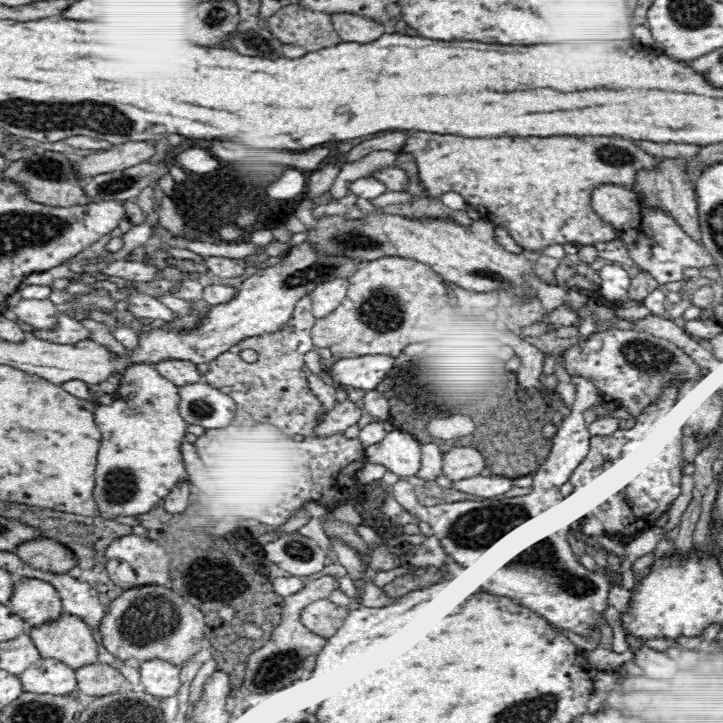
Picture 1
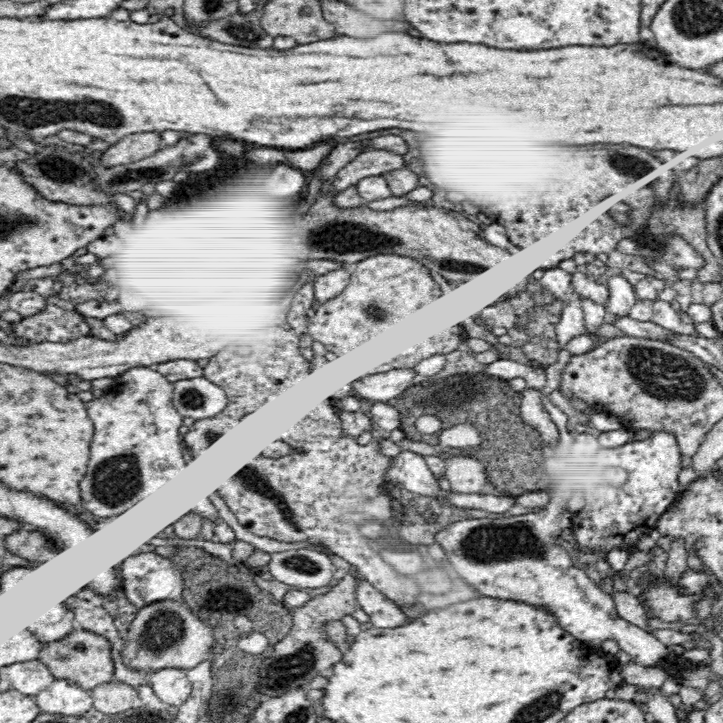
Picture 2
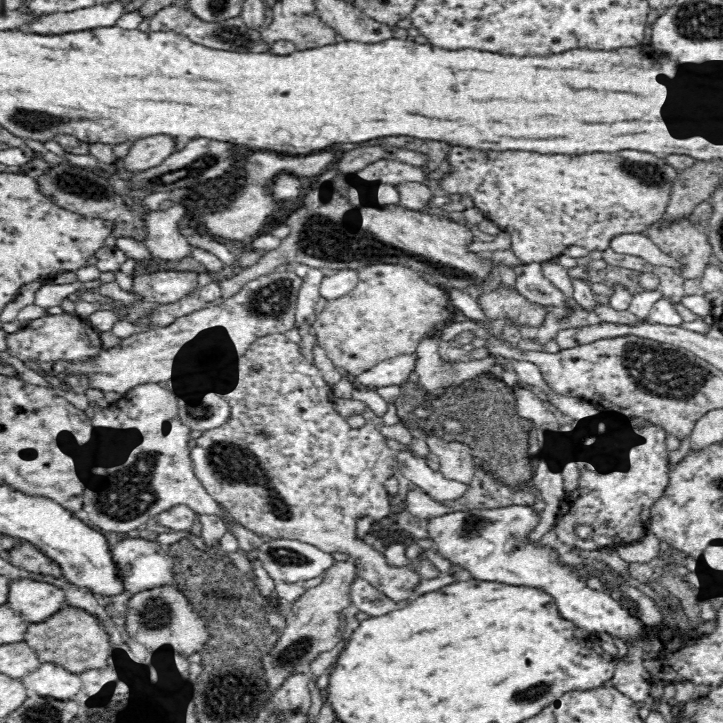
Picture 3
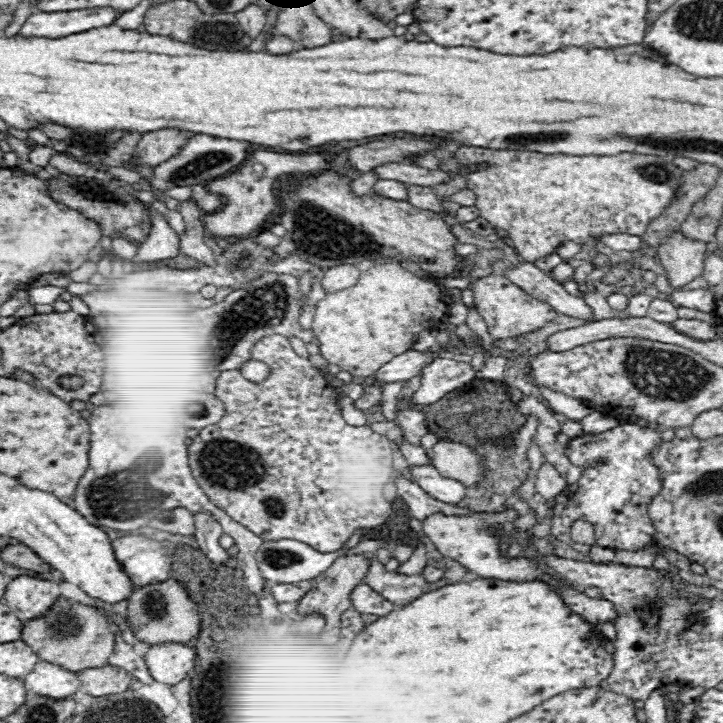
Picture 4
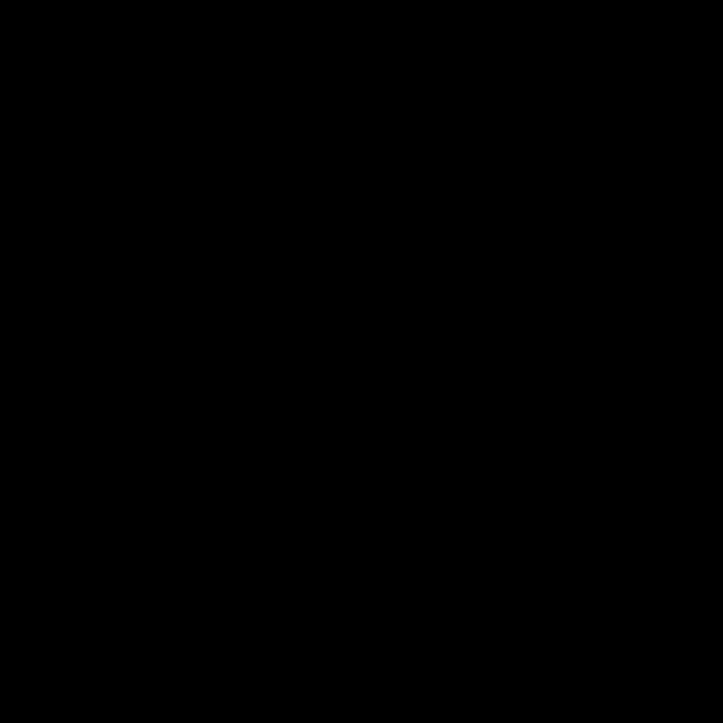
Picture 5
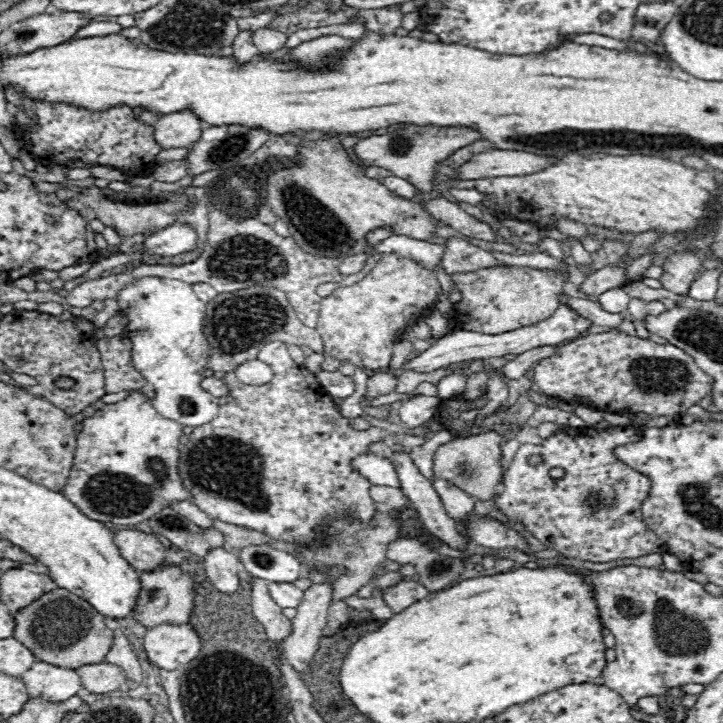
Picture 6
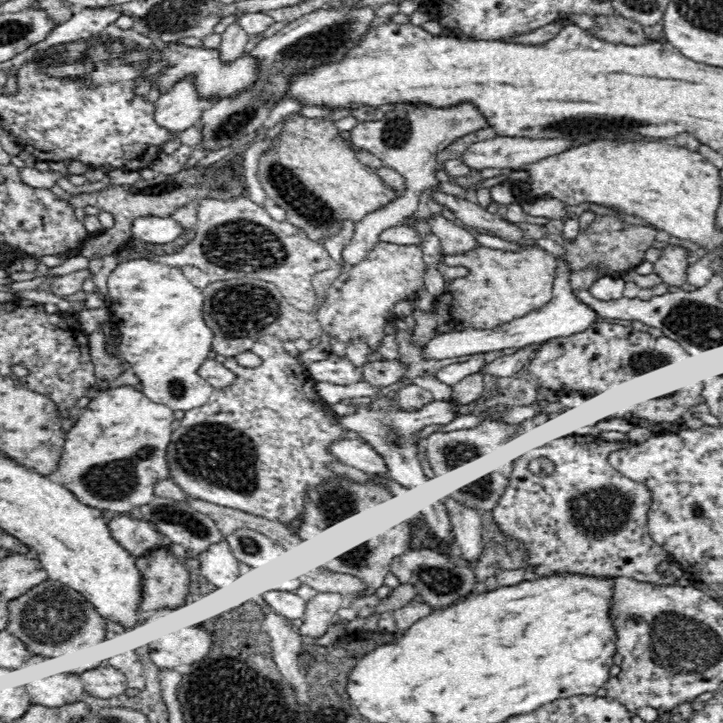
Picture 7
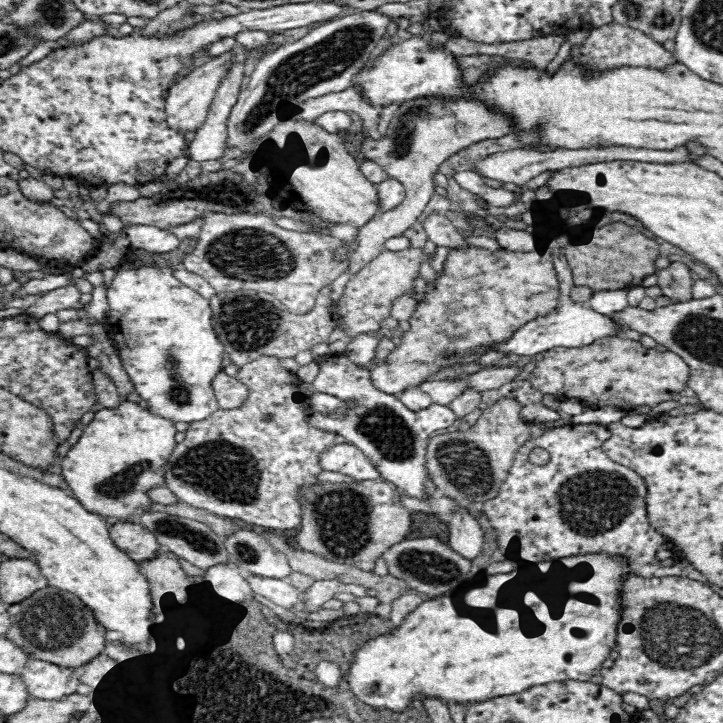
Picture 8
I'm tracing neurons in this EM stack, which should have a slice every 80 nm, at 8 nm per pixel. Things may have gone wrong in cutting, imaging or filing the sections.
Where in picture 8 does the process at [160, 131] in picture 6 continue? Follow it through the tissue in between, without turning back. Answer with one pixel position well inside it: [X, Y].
[187, 104]

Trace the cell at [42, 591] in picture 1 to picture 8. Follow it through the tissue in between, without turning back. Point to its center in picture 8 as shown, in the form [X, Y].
[18, 578]

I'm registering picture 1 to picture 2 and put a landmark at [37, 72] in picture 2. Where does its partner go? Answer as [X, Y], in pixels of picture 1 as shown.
[38, 73]

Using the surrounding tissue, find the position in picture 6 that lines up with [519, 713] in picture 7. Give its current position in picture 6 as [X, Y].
[513, 698]

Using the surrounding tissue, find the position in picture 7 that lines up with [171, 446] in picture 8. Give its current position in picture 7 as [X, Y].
[165, 432]

